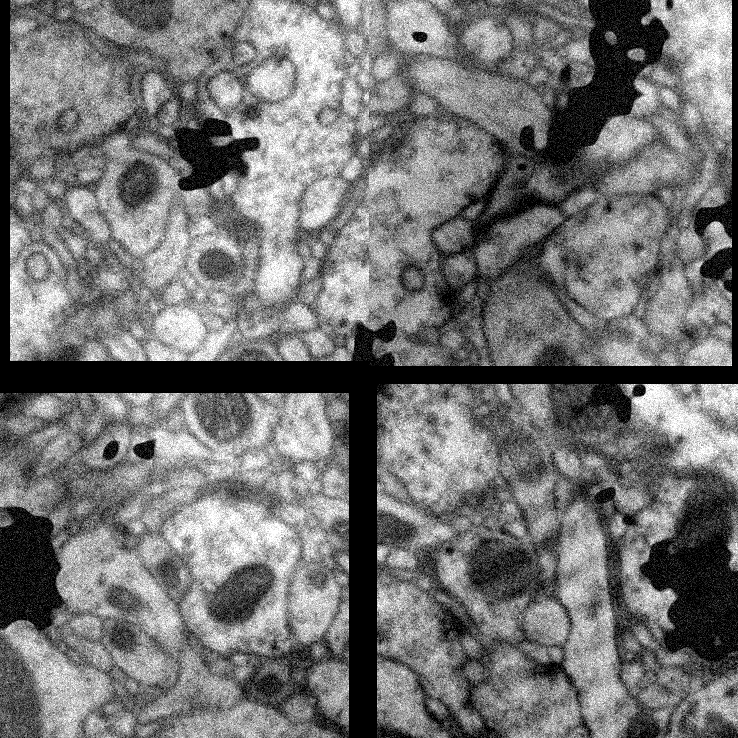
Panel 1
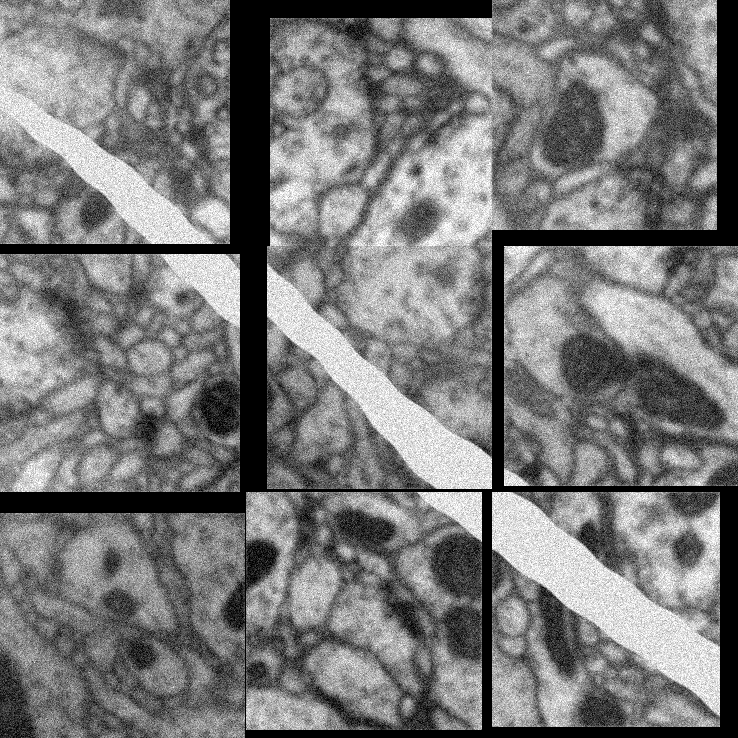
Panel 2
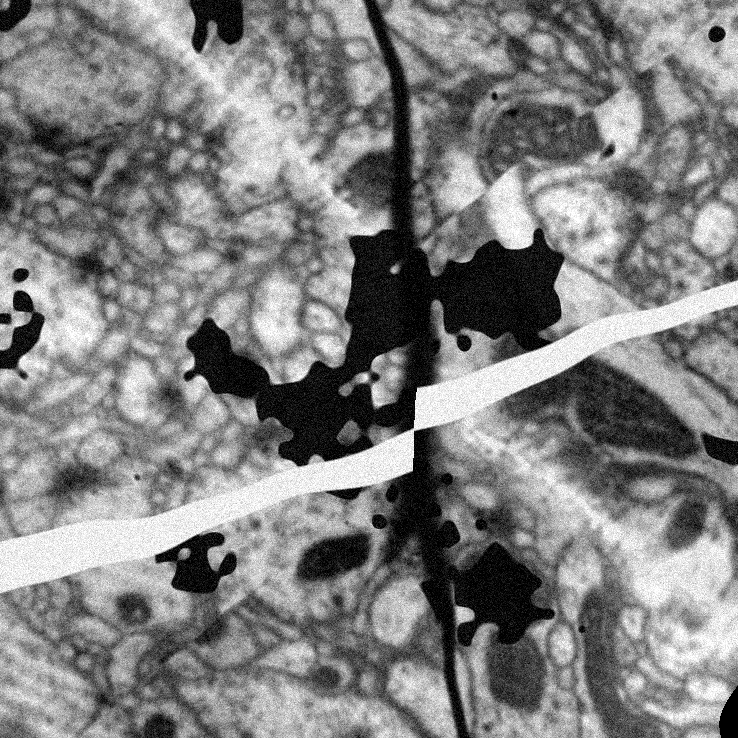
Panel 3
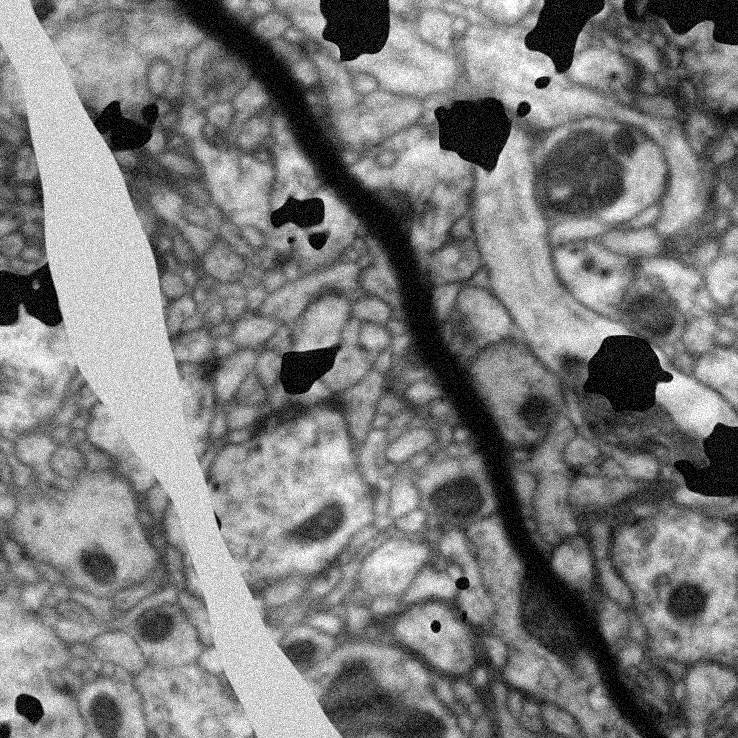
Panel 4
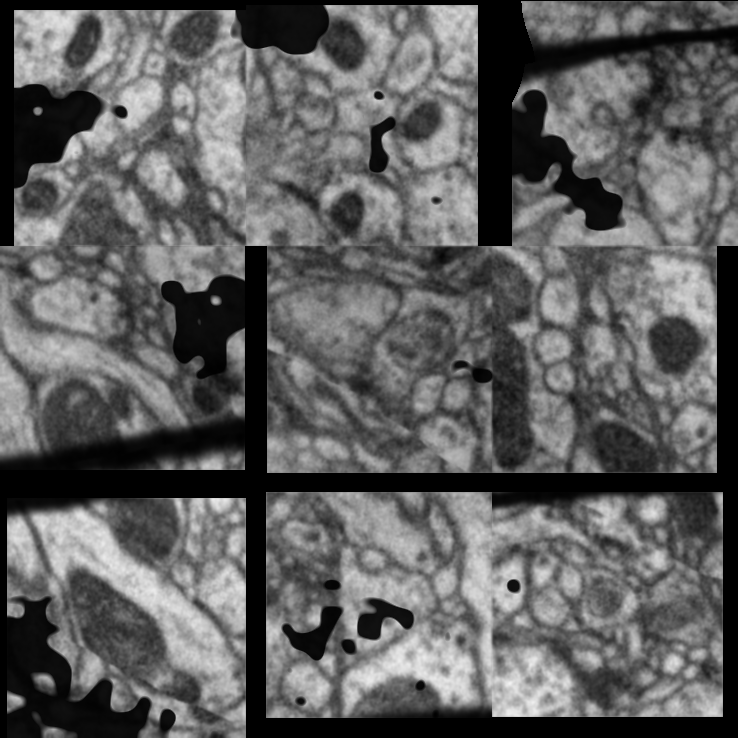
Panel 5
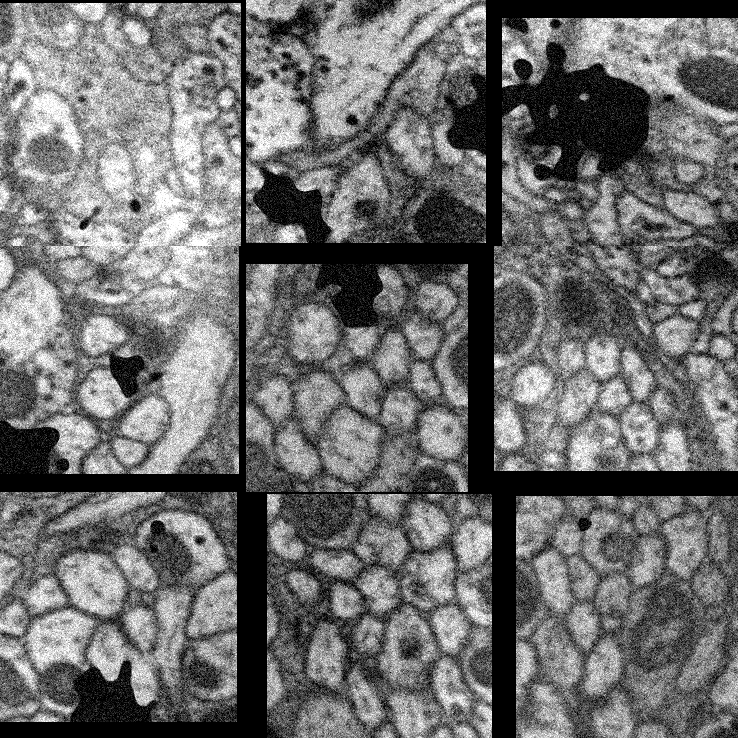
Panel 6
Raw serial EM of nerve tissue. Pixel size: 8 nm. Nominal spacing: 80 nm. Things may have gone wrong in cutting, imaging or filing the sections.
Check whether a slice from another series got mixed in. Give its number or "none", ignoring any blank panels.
6

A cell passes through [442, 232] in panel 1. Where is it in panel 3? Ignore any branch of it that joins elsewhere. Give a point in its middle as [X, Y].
[423, 220]

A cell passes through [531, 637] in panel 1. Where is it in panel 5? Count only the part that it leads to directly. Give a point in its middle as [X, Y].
[555, 344]

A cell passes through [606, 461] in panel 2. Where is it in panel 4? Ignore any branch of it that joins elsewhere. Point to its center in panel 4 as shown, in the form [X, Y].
[559, 522]

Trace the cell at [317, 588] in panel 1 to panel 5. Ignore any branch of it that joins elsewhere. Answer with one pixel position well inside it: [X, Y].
[139, 102]

